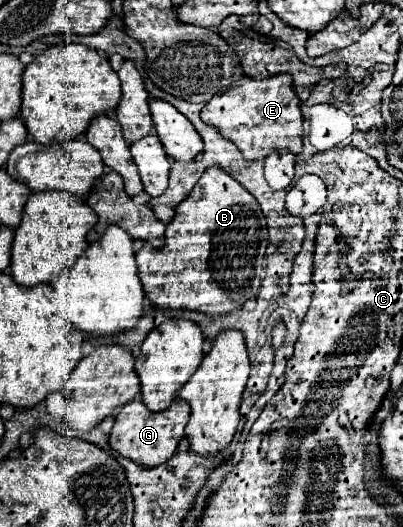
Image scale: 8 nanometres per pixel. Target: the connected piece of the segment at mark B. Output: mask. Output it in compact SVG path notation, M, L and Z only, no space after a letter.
M211 167L201 175L199 183L191 191L191 197L177 205L175 217L167 225L165 247L153 249L149 243L143 243L141 251L137 251L135 257L139 265L139 279L143 283L143 291L153 307L195 309L207 315L225 315L239 309L247 299L255 299L259 295L267 245L267 221L255 197L251 197L251 193L235 179L231 179L223 169Z

